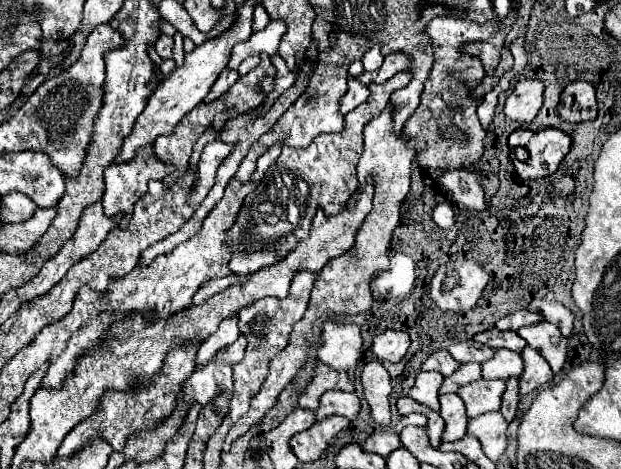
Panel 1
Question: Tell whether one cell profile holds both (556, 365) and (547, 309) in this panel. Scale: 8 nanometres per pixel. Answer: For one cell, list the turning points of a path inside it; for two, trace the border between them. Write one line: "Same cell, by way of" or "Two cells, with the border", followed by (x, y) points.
Two cells, with the border (543, 321), (550, 322), (551, 324), (555, 324), (555, 326), (558, 326), (558, 329), (561, 331), (561, 334), (563, 334), (565, 338), (568, 338)

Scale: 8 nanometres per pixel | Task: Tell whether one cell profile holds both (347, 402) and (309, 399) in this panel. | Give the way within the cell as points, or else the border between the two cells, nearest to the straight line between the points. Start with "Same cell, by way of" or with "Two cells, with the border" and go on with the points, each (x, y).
Two cells, with the border (315, 411), (317, 411), (317, 408), (319, 407), (319, 400), (321, 399), (321, 396), (325, 392), (328, 392), (329, 390), (355, 392)

